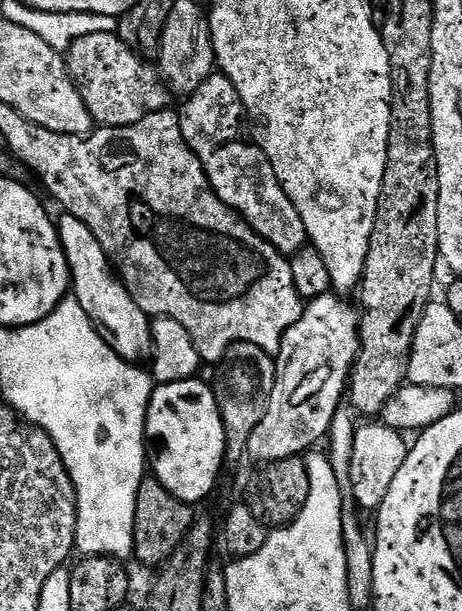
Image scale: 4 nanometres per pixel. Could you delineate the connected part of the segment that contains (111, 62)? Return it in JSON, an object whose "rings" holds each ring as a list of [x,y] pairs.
{"rings":[[[115,32],[89,34],[89,38],[79,38],[65,53],[67,70],[92,121],[104,128],[127,128],[141,122],[154,112],[168,107],[169,93],[156,69],[151,68],[146,59],[137,53]]]}

